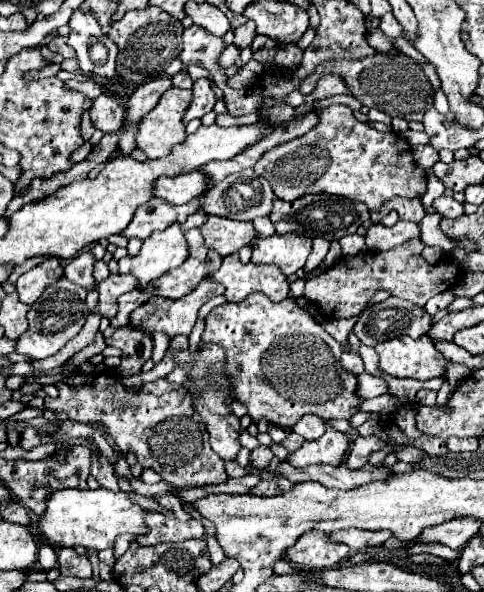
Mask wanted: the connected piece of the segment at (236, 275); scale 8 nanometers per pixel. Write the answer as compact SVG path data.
M238 254L224 256L220 270L206 278L226 288L228 302L242 302L252 292L264 292L272 302L280 302L290 294L286 276L274 264L242 264Z

